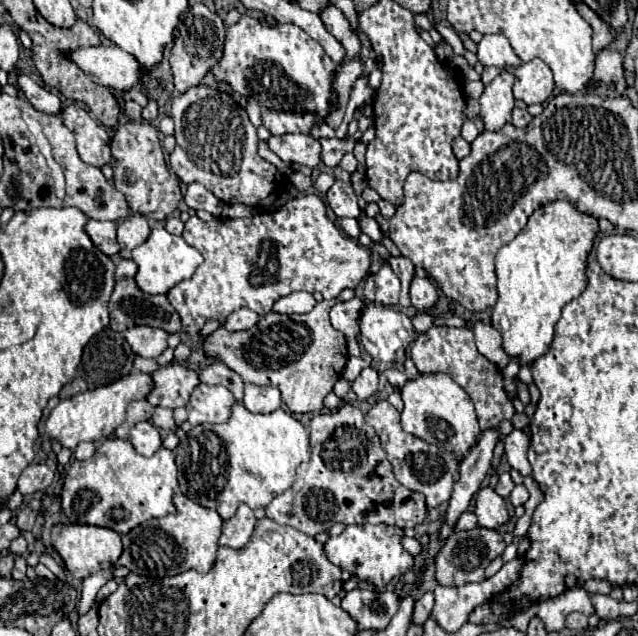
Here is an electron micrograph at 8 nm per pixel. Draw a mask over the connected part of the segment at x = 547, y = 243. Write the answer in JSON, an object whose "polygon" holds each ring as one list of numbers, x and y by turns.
{"polygon":[[555,201,537,209,525,229,507,245,497,251,495,273,497,273,497,291,499,299,493,307,491,323,503,337,503,349,511,359,519,359,519,365,531,365,535,359,545,355,551,347,555,335,555,323,559,321,561,309,583,293,587,285,585,265,587,255,593,247,593,237,597,233,597,219,579,213,569,201]]}

